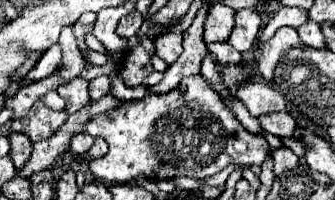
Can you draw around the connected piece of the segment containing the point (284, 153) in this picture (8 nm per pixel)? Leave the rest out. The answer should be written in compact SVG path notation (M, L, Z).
M281 147L273 151L273 163L275 163L275 175L281 175L287 169L295 169L299 165L299 159L291 149Z

